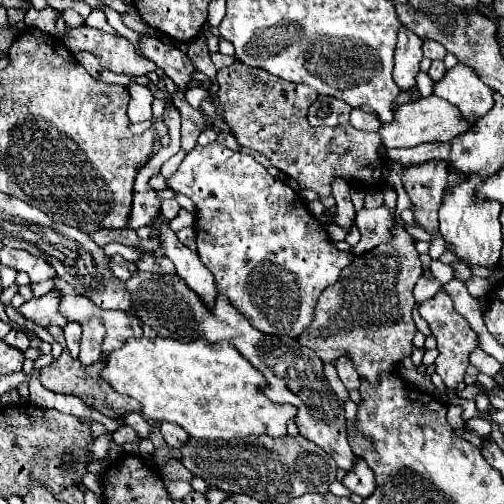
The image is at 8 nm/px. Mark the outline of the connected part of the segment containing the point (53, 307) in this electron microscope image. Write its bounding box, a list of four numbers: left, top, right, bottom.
[18,291,68,327]

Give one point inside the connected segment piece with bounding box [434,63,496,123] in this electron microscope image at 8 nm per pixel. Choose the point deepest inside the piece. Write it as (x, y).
(462, 86)

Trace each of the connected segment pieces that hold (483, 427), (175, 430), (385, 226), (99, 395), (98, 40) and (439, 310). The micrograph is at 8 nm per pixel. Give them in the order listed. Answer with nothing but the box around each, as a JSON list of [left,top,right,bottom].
[[466,419,492,437],[162,421,188,447],[352,207,394,255],[40,353,140,417],[66,27,156,76],[418,291,478,387]]

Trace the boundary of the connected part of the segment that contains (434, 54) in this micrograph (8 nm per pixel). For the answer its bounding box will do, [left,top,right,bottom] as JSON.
[424,41,448,59]

